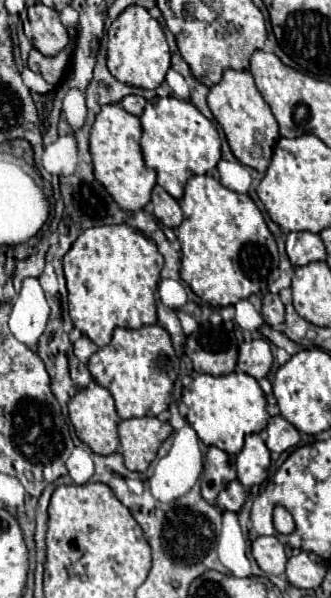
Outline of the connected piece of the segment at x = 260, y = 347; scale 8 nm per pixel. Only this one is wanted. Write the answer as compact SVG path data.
M263 338L249 340L249 342L243 342L239 346L237 368L243 370L245 374L253 376L255 380L265 378L269 368L271 368L271 364L273 364L273 356L271 356L267 340L263 340Z

